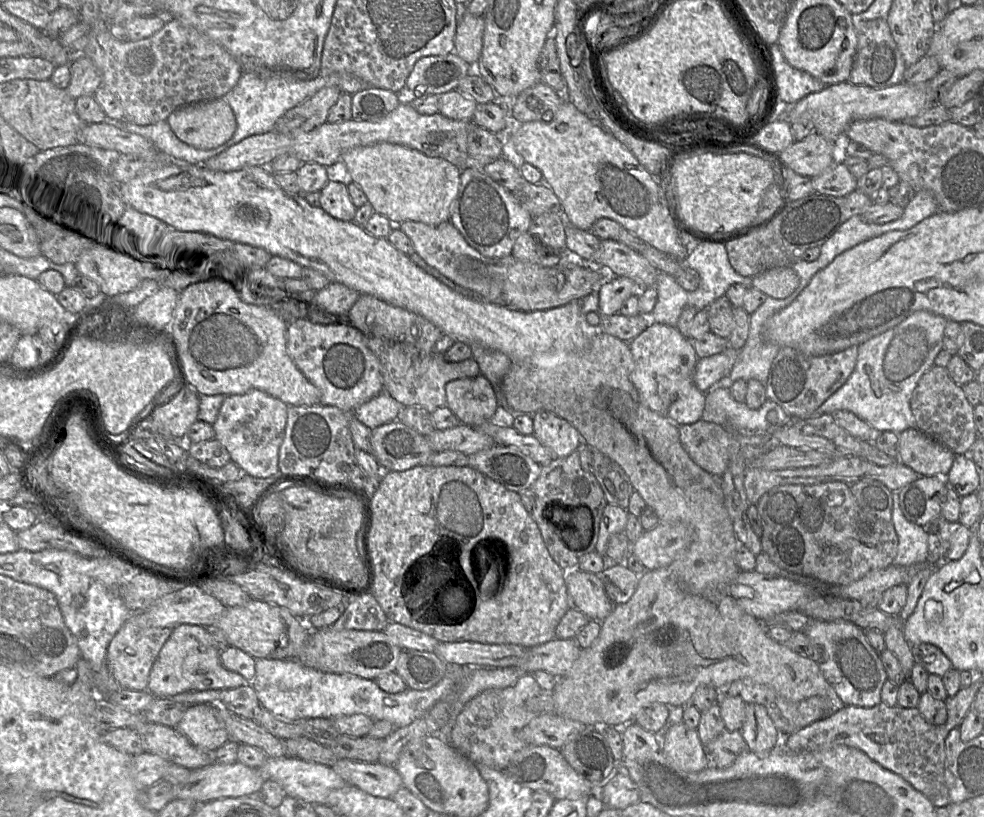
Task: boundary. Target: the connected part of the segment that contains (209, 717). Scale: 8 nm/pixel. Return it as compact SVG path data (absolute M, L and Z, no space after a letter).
M209 704L187 706L176 729L195 747L209 753L213 753L231 739Z

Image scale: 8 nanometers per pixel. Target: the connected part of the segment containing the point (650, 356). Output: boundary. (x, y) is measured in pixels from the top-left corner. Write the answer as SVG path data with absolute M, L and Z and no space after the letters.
M650 323L641 334L629 342L629 347L634 360L631 381L638 390L642 401L651 410L678 425L691 424L700 420L705 408L707 392L700 391L693 381L695 367L699 359L693 345L693 340L684 336L675 326Z

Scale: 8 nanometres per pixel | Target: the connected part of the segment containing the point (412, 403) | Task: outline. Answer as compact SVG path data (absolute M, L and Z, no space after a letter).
M360 294L347 315L349 324L363 334L366 345L380 362L383 392L394 398L403 408L420 408L431 414L439 408L446 407L445 387L449 382L474 378L480 374L479 365L472 357L460 362L447 362L443 354L435 353L434 345L443 333L434 324L418 314L393 306L372 295Z

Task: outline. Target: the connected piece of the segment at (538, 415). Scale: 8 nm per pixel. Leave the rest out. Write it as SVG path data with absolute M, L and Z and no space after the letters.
M536 412L532 415L532 422L532 435L555 457L569 456L582 443L579 432L569 422L552 412Z

